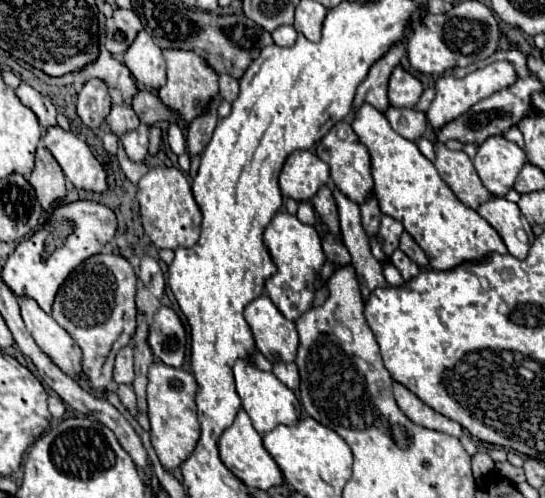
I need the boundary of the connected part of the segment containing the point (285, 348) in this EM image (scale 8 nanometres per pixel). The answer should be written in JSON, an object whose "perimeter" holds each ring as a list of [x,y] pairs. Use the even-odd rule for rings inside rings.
{"perimeter":[[[260,295],[246,305],[244,319],[254,333],[256,347],[270,363],[294,361],[298,351],[296,325],[288,321],[266,295]]]}

